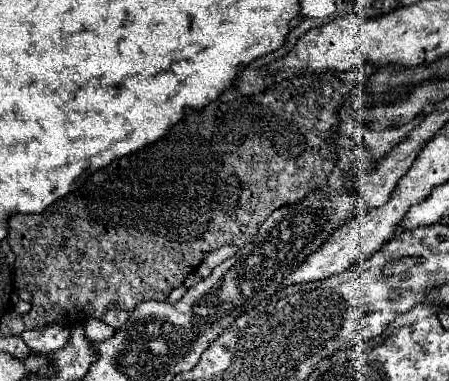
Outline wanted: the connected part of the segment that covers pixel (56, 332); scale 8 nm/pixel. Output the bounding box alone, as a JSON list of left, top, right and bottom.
[20,324,70,354]

